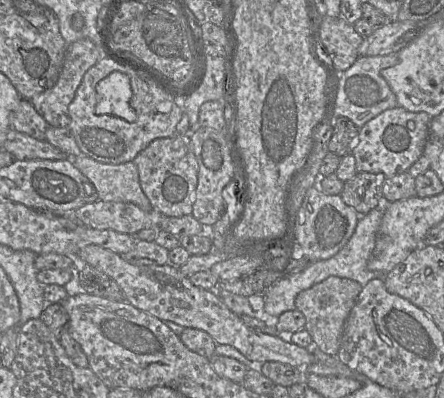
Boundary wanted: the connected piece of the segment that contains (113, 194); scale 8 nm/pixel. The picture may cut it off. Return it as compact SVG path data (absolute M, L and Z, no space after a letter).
M84 154L68 156L73 165L96 188L103 201L118 201L135 204L149 212L153 207L141 189L136 165L131 162L105 164Z

